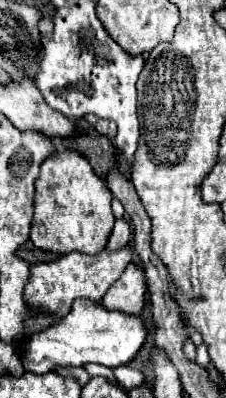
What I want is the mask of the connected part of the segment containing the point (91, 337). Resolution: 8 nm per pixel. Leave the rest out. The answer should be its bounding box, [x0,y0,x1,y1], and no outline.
[22,299,148,375]

